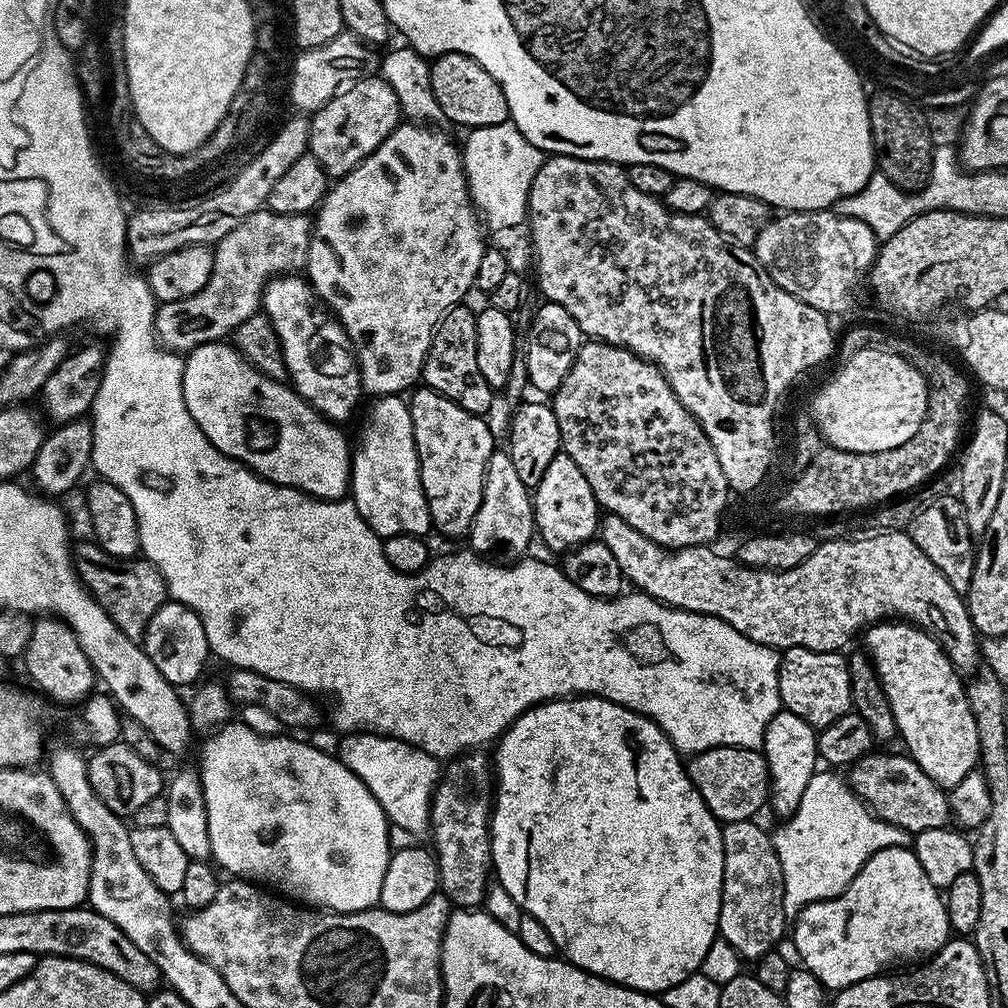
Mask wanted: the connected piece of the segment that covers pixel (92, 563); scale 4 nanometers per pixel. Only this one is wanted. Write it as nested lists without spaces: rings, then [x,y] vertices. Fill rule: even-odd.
[[[95,542],[75,545],[72,562],[76,565],[76,575],[80,577],[84,587],[91,592],[93,598],[106,610],[106,614],[112,619],[114,626],[118,626],[118,630],[122,630],[122,634],[126,634],[126,638],[137,642],[143,641],[144,631],[150,622],[150,618],[154,618],[157,610],[169,599],[168,587],[159,570],[143,558],[130,560],[114,558],[103,552]]]

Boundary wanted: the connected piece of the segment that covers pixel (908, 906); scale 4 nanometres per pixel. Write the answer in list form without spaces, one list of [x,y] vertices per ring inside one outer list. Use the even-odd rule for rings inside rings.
[[[908,846],[878,850],[868,859],[866,866],[862,866],[860,873],[842,894],[829,900],[807,904],[802,911],[795,913],[794,920],[796,925],[793,928],[791,925],[790,940],[792,936],[792,944],[800,955],[799,963],[808,968],[814,978],[821,980],[828,990],[854,986],[866,978],[887,973],[897,966],[908,966],[931,958],[950,939],[948,915],[944,909],[941,889],[935,888],[930,878],[926,878],[926,870],[922,870],[916,853]]]

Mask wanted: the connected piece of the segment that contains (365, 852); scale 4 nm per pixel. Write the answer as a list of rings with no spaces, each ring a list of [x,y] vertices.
[[[229,722],[222,728],[217,728],[215,733],[207,737],[208,740],[200,748],[200,764],[198,771],[200,781],[204,787],[206,800],[206,814],[210,826],[210,846],[212,847],[211,859],[217,860],[226,871],[232,872],[236,878],[251,878],[269,889],[275,890],[281,897],[295,902],[301,906],[311,906],[316,910],[329,912],[361,912],[367,908],[377,907],[380,903],[383,875],[386,874],[390,847],[388,848],[388,828],[390,821],[385,816],[382,806],[370,794],[370,790],[350,771],[335,755],[323,752],[304,740],[291,740],[291,735],[263,736],[250,726],[239,722]]]

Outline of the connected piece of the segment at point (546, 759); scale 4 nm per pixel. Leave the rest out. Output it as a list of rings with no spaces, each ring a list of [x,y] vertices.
[[[569,696],[526,709],[514,723],[505,728],[495,748],[494,803],[490,821],[492,867],[495,879],[496,876],[500,879],[505,894],[521,908],[519,911],[538,918],[538,922],[550,930],[550,938],[554,938],[557,949],[568,963],[578,966],[583,972],[623,984],[626,988],[662,994],[670,986],[678,986],[678,982],[698,972],[702,958],[706,958],[710,946],[718,938],[724,857],[720,833],[722,825],[712,815],[706,802],[702,802],[682,763],[681,753],[673,748],[668,735],[649,716],[638,714],[601,696]]]

